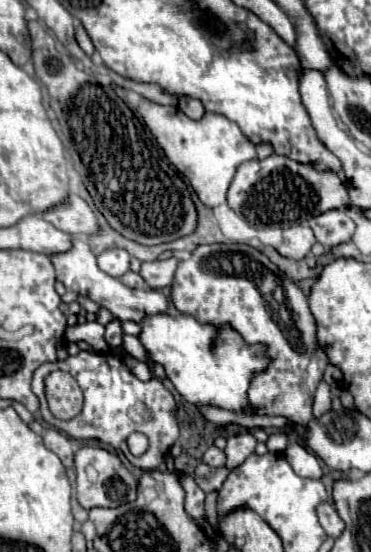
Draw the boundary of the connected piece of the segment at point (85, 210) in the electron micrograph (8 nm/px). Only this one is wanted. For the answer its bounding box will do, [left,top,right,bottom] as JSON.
[43,192,97,234]

